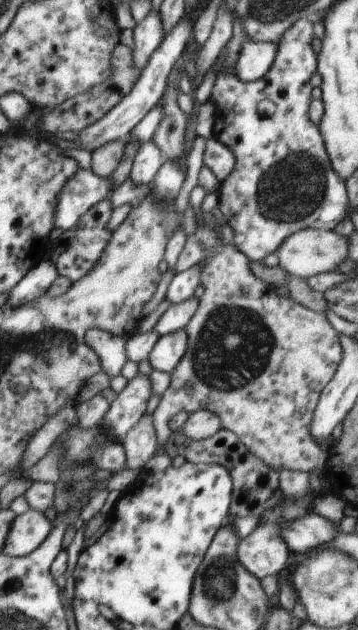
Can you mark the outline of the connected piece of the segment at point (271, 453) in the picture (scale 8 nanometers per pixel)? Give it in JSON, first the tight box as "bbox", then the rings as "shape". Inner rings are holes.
{"bbox":[152,213,342,473],"shape":[[[205,213],[194,214],[196,220],[196,229],[190,235],[187,235],[187,241],[185,241],[185,249],[181,253],[181,257],[175,261],[175,263],[191,263],[191,257],[195,257],[197,261],[205,261],[205,265],[202,265],[200,269],[200,284],[204,287],[203,294],[199,298],[197,309],[195,313],[189,319],[188,324],[184,327],[187,343],[184,354],[177,362],[177,365],[172,369],[170,373],[170,382],[168,387],[162,393],[159,398],[159,402],[152,412],[152,424],[155,430],[155,436],[157,439],[156,452],[159,454],[163,452],[166,441],[171,433],[169,428],[170,419],[179,412],[196,412],[199,410],[207,410],[217,415],[220,419],[220,427],[223,430],[231,430],[237,439],[253,454],[258,457],[267,467],[274,469],[277,473],[281,470],[291,470],[298,472],[307,472],[317,467],[328,467],[327,455],[328,451],[321,451],[319,447],[315,447],[312,435],[310,434],[310,423],[313,422],[313,415],[315,409],[317,409],[317,403],[319,397],[321,397],[321,391],[323,387],[329,385],[330,379],[334,377],[335,367],[339,366],[339,359],[342,359],[341,348],[337,341],[337,333],[333,331],[333,327],[329,325],[325,313],[315,313],[315,311],[309,311],[297,303],[293,303],[291,298],[281,299],[273,287],[267,287],[264,281],[256,278],[249,271],[250,260],[243,252],[240,252],[233,243],[224,243],[221,240],[219,234],[219,224],[213,220],[211,216],[205,215]]]}

